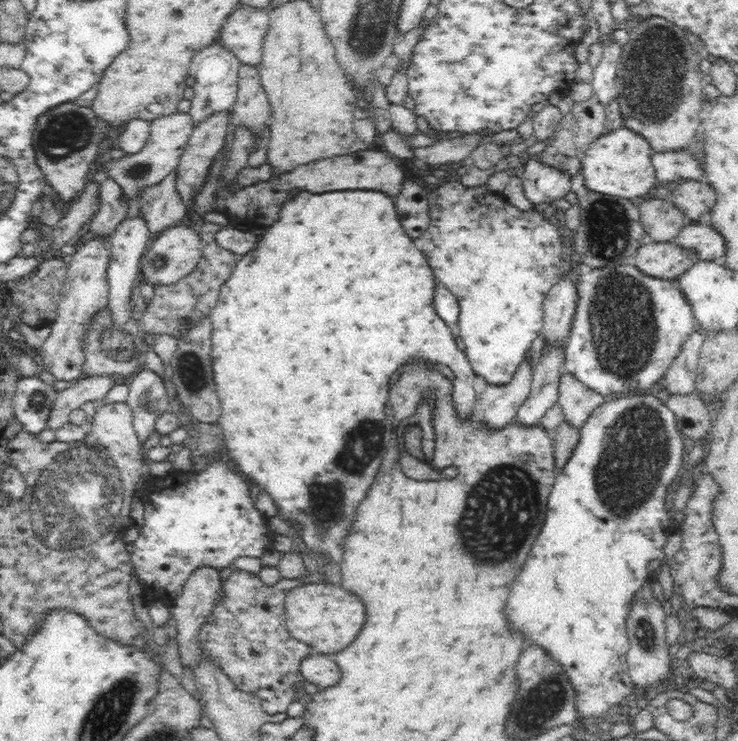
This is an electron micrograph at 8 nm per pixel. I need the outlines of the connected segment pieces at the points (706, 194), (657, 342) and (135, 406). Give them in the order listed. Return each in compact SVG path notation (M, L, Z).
M688 179L674 190L672 203L682 209L689 222L697 222L700 216L710 214L716 204L716 192L704 180Z
M628 264L595 269L582 268L574 280L578 290L578 304L565 342L566 362L563 372L572 373L588 388L607 399L626 395L636 388L644 390L652 384L658 384L696 326L692 307L677 287L676 280L646 276L636 265Z
M150 369L132 374L127 381L127 405L133 414L133 427L140 439L140 446L155 431L156 420L168 410L169 383Z

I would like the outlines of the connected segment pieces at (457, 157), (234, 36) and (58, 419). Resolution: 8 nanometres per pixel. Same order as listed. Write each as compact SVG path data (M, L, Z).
M485 132L465 133L462 137L441 139L431 146L415 148L413 149L415 160L428 168L435 164L463 161L482 143L480 140L485 135Z
M237 6L220 28L220 43L230 50L241 64L255 65L262 60L263 42L269 29L269 11Z
M112 375L84 376L71 387L57 393L48 416L47 428L58 430L68 423L70 412L86 402L101 403L115 385Z

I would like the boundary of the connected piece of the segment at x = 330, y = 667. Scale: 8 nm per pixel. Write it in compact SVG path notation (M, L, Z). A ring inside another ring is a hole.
M314 654L307 656L300 662L300 672L308 682L319 688L328 688L338 684L342 669L338 667L333 656Z

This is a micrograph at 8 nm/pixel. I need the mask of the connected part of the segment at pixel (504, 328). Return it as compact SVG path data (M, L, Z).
M449 178L442 185L429 188L428 197L430 228L416 240L416 244L422 248L438 282L442 282L460 302L457 325L460 338L466 344L465 353L473 374L483 376L490 385L508 384L542 330L546 293L560 278L556 266L560 264L564 241L560 237L559 225L554 220L546 220L534 208L522 212L508 203L502 194L488 189L487 184L468 188L460 179Z

